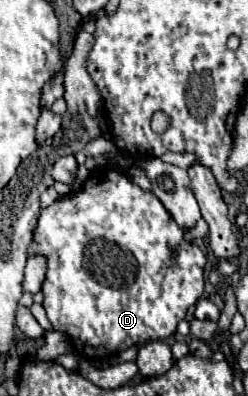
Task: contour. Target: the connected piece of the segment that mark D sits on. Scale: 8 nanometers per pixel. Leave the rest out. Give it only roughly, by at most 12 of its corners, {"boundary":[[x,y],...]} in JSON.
{"boundary":[[113,169],[43,209],[43,307],[87,357],[177,331],[205,253]]}

